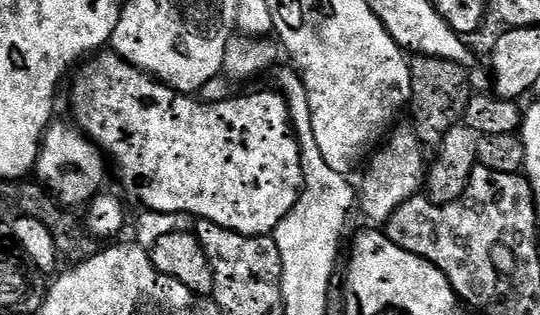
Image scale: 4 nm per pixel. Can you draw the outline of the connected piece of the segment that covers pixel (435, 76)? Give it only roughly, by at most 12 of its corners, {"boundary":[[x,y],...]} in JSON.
{"boundary":[[411,57],[411,127],[435,149],[474,95],[468,68]]}

